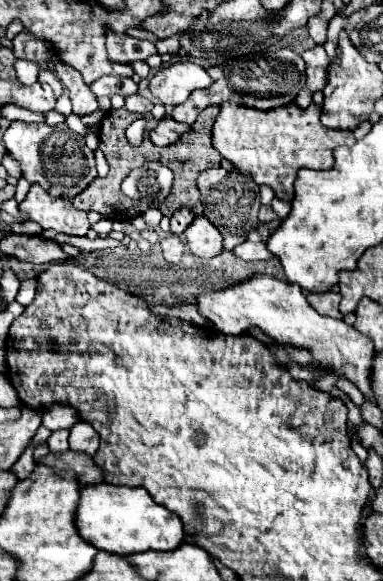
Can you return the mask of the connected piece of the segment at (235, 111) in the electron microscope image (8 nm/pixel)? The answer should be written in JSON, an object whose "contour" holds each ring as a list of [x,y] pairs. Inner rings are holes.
{"contour":[[[223,102],[213,124],[213,146],[223,158],[231,160],[237,170],[249,172],[257,184],[271,186],[277,198],[291,202],[293,182],[299,168],[327,170],[335,164],[333,150],[339,144],[355,144],[353,132],[325,128],[321,124],[321,112],[323,110],[315,104],[309,108],[299,108],[291,102],[273,110],[255,110]]]}

